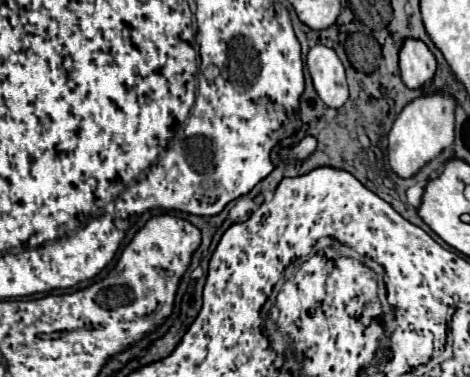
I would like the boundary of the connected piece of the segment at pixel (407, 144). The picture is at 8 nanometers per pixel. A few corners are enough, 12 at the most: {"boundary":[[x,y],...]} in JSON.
{"boundary":[[454,98],[412,100],[388,134],[388,166],[416,176],[454,142]]}

